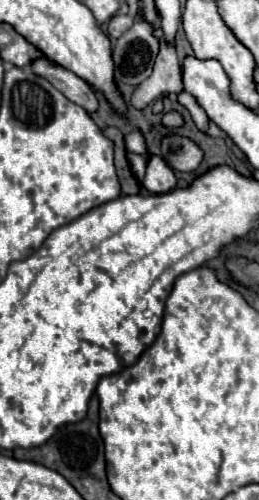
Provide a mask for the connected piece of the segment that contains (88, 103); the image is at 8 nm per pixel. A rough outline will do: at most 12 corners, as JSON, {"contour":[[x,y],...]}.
{"contour":[[33,61],[31,69],[45,77],[69,101],[87,113],[99,109],[93,89],[75,73]]}

